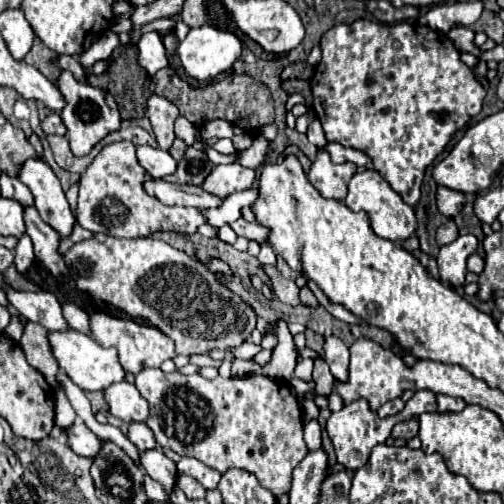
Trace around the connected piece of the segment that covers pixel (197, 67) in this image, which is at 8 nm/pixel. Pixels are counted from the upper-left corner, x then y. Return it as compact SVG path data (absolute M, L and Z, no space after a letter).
M203 24L189 30L185 40L181 40L177 54L185 72L203 82L229 70L241 56L241 50L243 44L233 32Z

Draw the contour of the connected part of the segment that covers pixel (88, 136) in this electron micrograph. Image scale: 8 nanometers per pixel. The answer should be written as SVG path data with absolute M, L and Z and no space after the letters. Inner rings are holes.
M61 72L59 78L59 90L63 92L63 98L67 100L67 108L63 108L63 112L59 114L63 124L67 126L67 140L71 144L71 150L75 156L87 156L91 152L91 148L105 138L109 132L119 130L121 124L121 116L117 106L113 104L113 108L107 104L107 98L111 96L107 90L103 88L95 88L91 84L79 84L75 80L75 76L71 72ZM107 108L107 110L105 110Z

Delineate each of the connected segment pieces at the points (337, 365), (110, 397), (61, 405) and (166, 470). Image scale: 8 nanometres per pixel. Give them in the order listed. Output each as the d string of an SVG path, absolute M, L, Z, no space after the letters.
M325 336L325 360L337 380L347 380L347 366L349 366L349 348L339 336Z
M119 382L119 384L111 384L111 388L103 390L105 402L109 404L109 412L125 422L137 420L137 422L145 422L149 416L149 406L145 402L145 398L139 394L139 390L129 384L129 382Z
M65 392L55 394L55 424L59 428L69 428L75 420L75 410L71 408L71 402L67 400Z
M151 448L147 452L141 452L141 466L145 468L145 472L157 480L159 484L163 484L163 488L167 492L171 492L171 486L175 484L175 476L177 476L177 468L175 462L171 462L161 448Z

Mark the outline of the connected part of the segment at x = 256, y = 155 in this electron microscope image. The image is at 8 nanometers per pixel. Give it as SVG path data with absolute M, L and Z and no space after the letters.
M255 136L253 138L253 146L247 150L237 152L237 162L245 168L259 168L265 162L267 156L267 140L263 136Z

